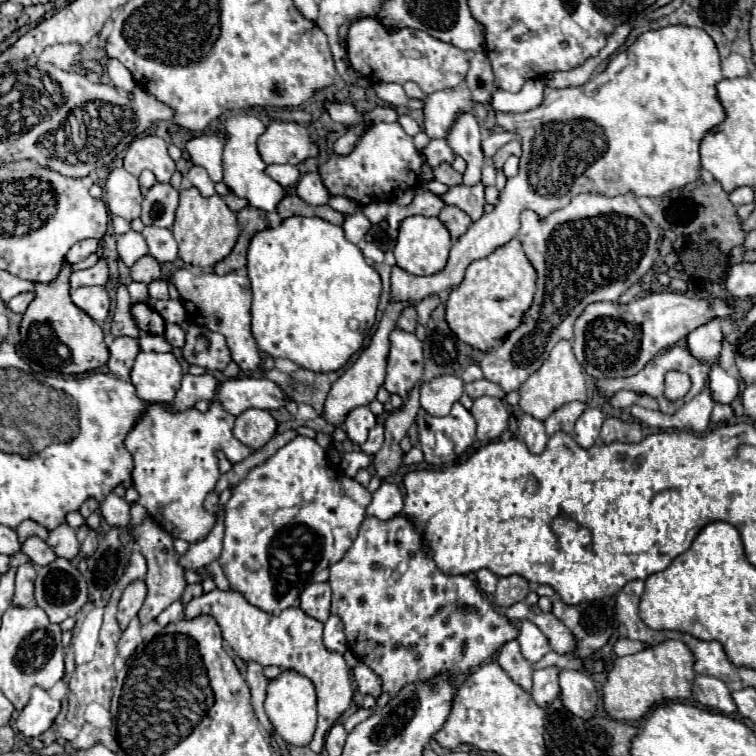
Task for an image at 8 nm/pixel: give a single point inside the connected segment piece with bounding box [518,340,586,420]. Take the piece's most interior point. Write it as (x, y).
(560, 380)

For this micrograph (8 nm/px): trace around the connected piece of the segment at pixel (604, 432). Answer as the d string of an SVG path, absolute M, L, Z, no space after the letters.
M610 416L604 420L602 430L600 430L600 440L610 444L610 442L640 442L642 440L642 426L640 422L624 422L616 416Z

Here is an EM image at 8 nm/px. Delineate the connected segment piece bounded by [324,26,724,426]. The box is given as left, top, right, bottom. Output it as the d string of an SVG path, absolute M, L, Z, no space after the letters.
M664 26L658 30L648 30L640 34L634 42L634 50L624 50L616 54L604 72L594 76L590 82L578 88L544 88L544 100L538 108L524 114L496 114L496 122L520 138L522 156L520 170L514 178L508 178L506 188L502 190L498 204L490 214L484 214L474 222L468 232L454 242L446 266L432 276L412 276L398 266L392 266L392 300L386 310L386 316L380 320L378 330L374 332L370 346L360 354L360 358L332 384L332 390L324 402L326 422L338 426L344 422L346 414L358 406L368 406L386 376L386 356L388 356L388 334L396 326L400 310L408 304L414 304L430 294L440 290L452 290L464 278L464 272L470 262L492 254L496 248L512 240L520 228L520 212L530 208L540 218L548 216L552 210L566 206L574 196L582 192L594 194L626 194L634 192L636 196L662 196L674 188L682 188L700 178L700 154L698 144L702 136L724 120L724 110L716 98L716 84L722 80L720 56L714 40L700 28L690 26Z

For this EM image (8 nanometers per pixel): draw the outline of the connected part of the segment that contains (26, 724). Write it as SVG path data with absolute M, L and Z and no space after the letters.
M34 688L28 704L16 718L16 728L24 738L34 738L40 736L50 728L54 718L60 712L60 702L52 700L46 690Z

